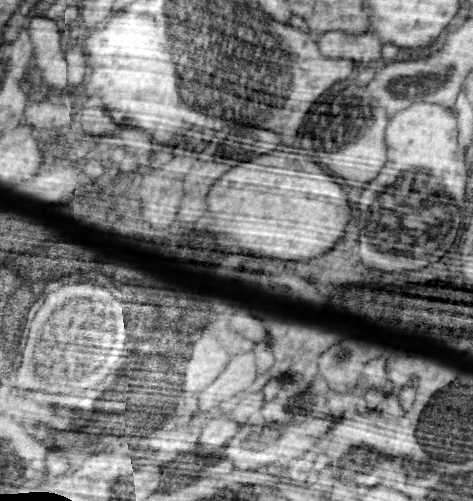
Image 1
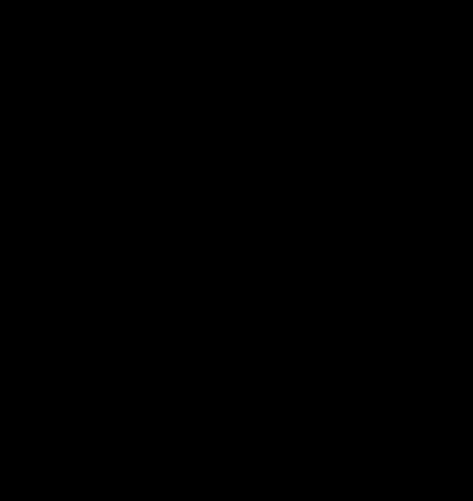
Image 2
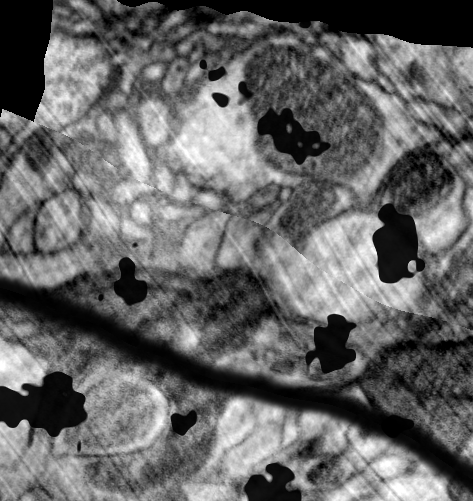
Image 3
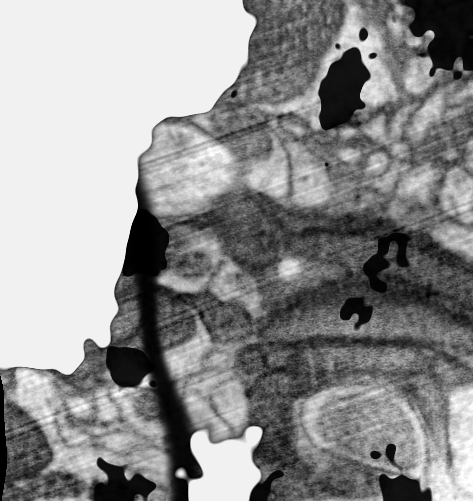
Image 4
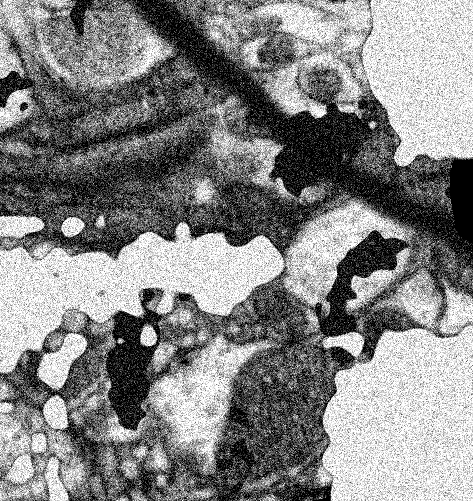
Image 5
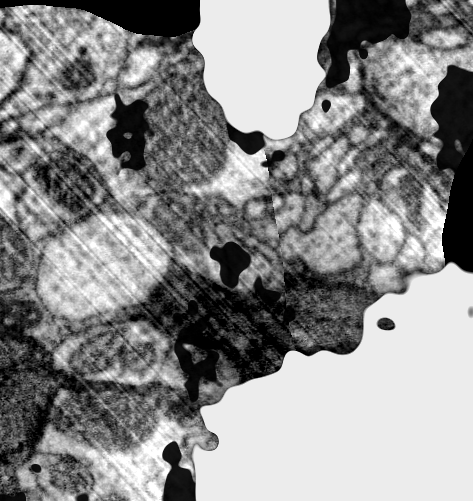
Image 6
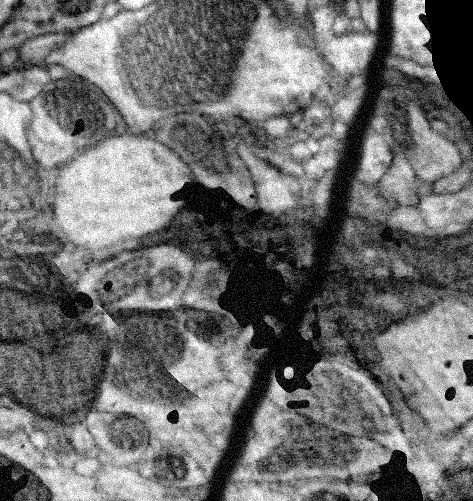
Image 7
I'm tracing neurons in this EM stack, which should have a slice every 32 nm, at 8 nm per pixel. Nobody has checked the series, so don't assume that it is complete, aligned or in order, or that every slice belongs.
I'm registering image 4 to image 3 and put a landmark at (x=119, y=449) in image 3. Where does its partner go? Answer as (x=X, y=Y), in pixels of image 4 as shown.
(x=348, y=456)

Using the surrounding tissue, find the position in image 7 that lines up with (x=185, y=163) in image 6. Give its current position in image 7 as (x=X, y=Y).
(x=196, y=83)

